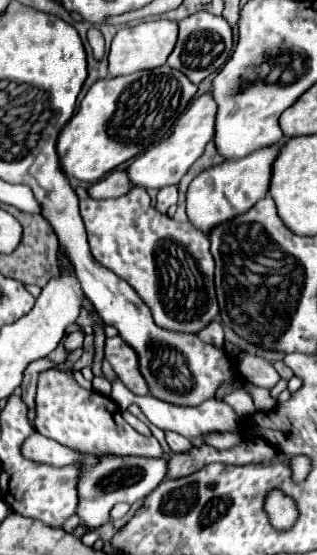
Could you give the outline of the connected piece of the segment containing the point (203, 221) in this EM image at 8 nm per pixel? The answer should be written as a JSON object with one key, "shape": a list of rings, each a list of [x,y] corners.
{"shape":[[[273,145],[269,149],[261,149],[257,153],[251,153],[249,157],[237,159],[237,161],[223,161],[221,165],[215,165],[211,169],[201,171],[187,189],[187,217],[189,221],[205,235],[209,235],[217,225],[231,221],[233,217],[249,211],[257,201],[261,201],[267,195],[269,187],[269,173],[273,157],[277,155],[277,147]]]}

